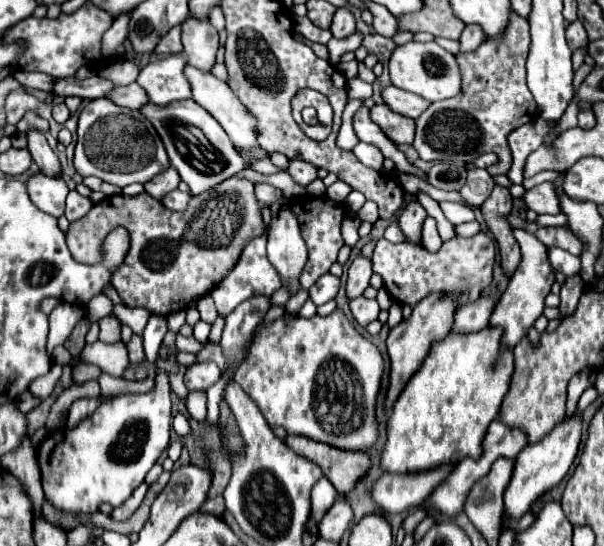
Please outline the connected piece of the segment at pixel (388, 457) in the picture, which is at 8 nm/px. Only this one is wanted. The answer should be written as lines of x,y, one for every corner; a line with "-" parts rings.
486,327
476,333
448,333
444,339
436,341
394,403
394,411
388,421
388,441
382,453
382,469
388,473
416,473
430,471
446,463
456,465
464,457
478,459
482,455
486,429
498,417
502,399
510,389
512,373
514,355
510,349
502,347
500,327

